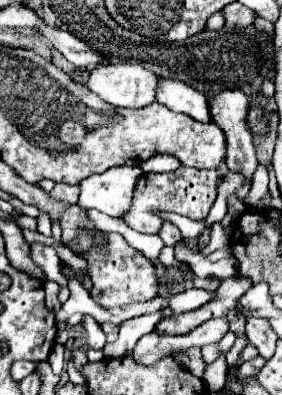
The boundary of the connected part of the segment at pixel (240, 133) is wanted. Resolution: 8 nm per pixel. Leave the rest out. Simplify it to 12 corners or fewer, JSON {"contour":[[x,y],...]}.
{"contour":[[226,90],[210,98],[214,122],[226,132],[230,164],[250,190],[258,164],[246,122],[248,98]]}

